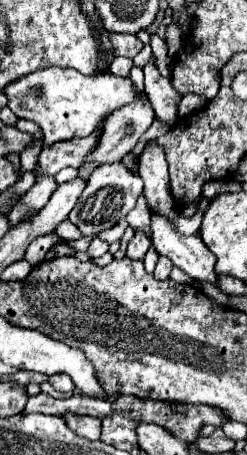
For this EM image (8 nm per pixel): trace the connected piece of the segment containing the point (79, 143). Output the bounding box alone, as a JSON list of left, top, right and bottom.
[40,116,108,176]

